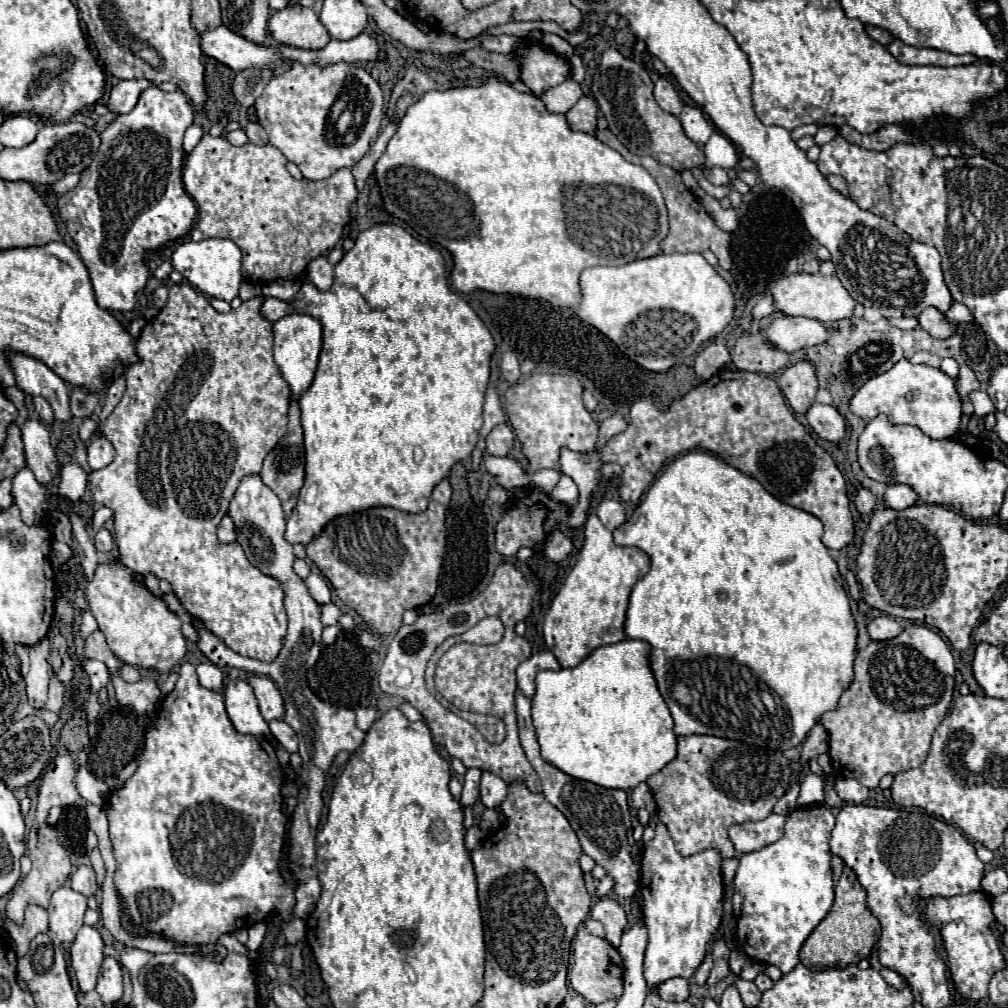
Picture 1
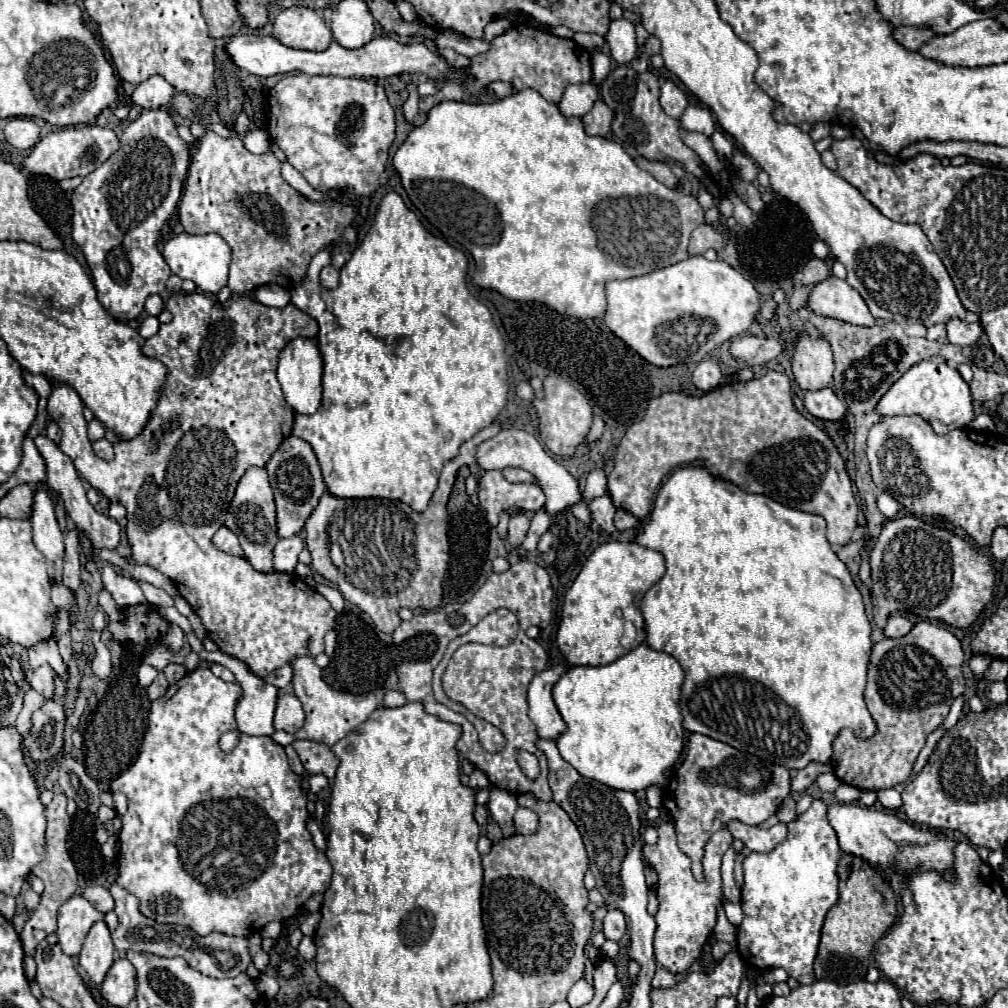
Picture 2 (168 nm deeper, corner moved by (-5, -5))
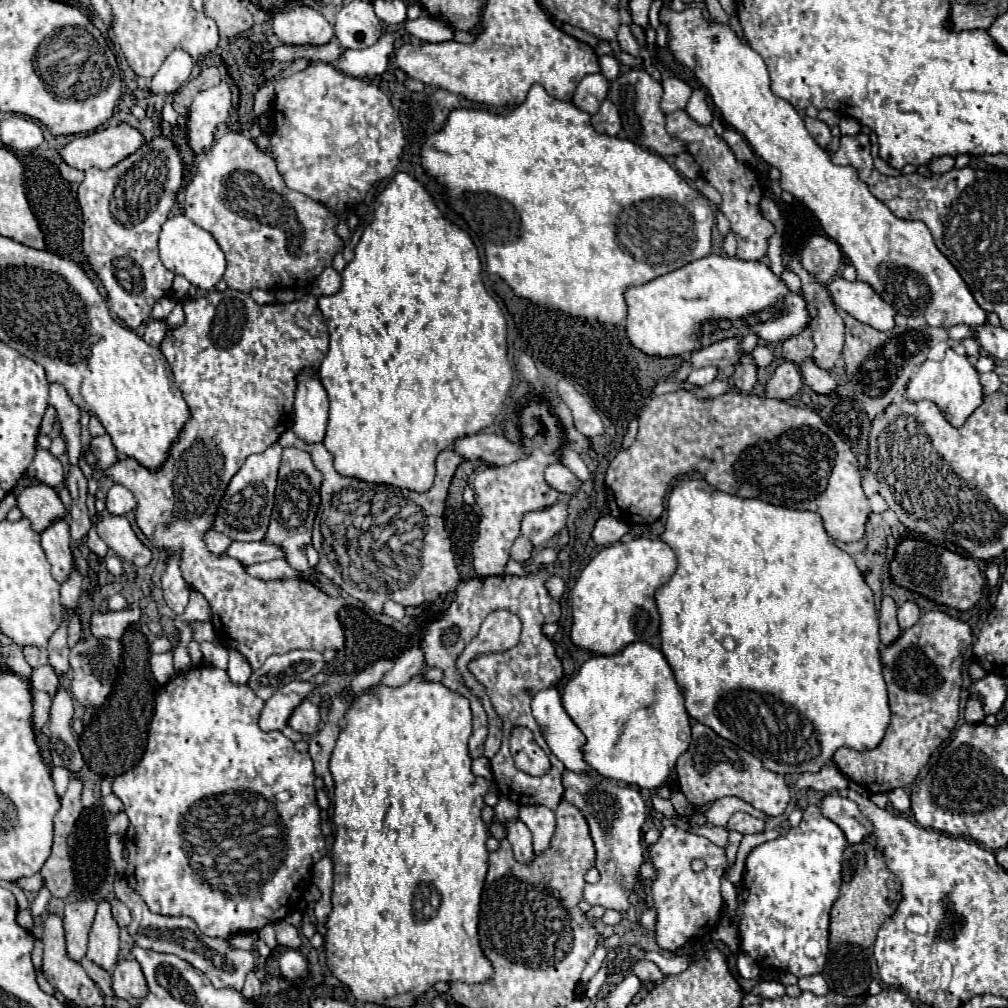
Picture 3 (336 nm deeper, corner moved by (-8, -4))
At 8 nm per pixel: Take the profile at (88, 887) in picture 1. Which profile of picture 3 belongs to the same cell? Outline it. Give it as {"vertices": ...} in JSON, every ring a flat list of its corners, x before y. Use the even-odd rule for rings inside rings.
{"vertices":[[108,899,108,901,112,903,112,915,114,915,116,923,120,927,128,927,128,923,130,923,130,911,128,911,128,907,122,901,118,901,118,899]]}

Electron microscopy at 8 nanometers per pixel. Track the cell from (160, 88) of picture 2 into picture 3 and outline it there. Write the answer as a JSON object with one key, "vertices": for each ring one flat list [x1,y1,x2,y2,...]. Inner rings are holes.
{"vertices":[[182,49,172,51,164,61,164,65,160,67,160,71,152,77,152,91,176,93,182,87,182,83,186,83,188,77,192,75,194,65,196,65,194,59,186,51]]}

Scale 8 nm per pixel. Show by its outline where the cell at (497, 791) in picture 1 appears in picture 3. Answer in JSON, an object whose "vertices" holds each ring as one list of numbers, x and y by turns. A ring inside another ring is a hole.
{"vertices":[[518,819,514,823,508,823,506,831,508,831,506,837,508,837,508,841,512,843,512,849,514,849,514,857,520,863,532,863,534,851,532,851,532,833,530,833,530,829]]}

